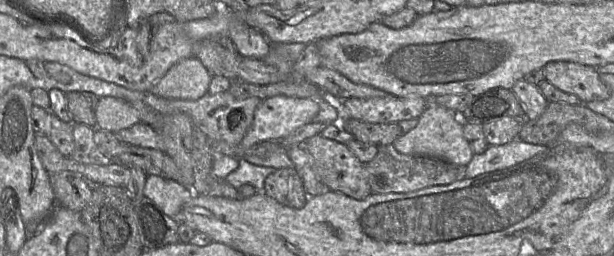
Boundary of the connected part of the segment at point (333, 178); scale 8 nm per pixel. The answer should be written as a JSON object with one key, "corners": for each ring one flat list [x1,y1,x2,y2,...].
{"corners":[[321,134,308,139,304,144,314,161,314,170,326,188,356,200,364,200,371,194,365,165,349,150,348,145,327,139]]}

